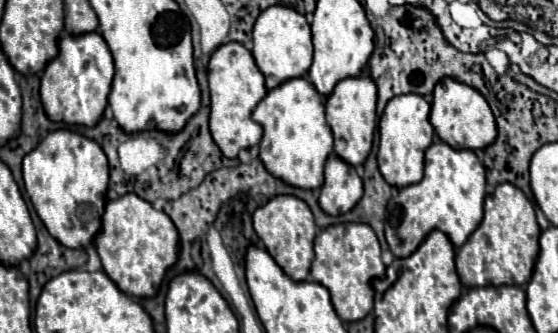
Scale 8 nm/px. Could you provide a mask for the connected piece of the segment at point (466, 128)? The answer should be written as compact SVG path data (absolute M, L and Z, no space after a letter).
M443 78L433 92L433 106L431 106L431 124L437 136L453 146L455 150L481 150L495 142L497 138L497 122L487 104L487 100L471 86L461 84L453 78Z

